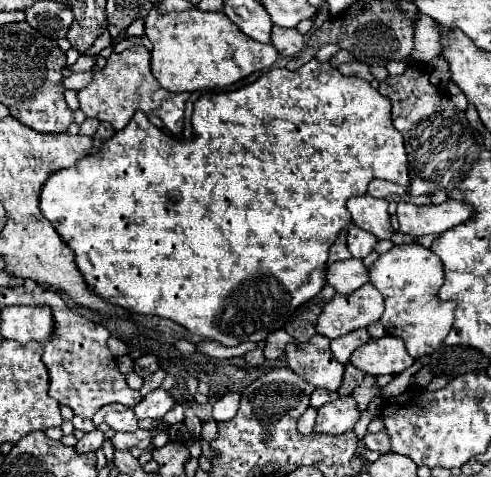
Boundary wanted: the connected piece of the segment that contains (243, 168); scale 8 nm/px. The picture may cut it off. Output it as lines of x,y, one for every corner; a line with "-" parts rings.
311,59
297,71
289,69
269,69
255,83
235,89
221,91
211,95
201,95
193,103
193,135
191,139
179,141
171,135
165,135
159,127
147,121
143,113
135,113
131,121
117,131
103,147
79,161
77,167
61,169
53,173
41,189
41,211
63,237
63,241
75,251
75,263
85,277
87,285
101,297
111,303
135,311
141,315
159,315
183,325
187,331
219,341
227,347
239,345
243,341
261,341
273,329
283,329
285,321
295,313
299,305
313,299
325,285
325,263
329,247
339,237
343,229
351,225
347,211
347,199
353,195
365,195
367,185
373,179
387,179
409,187
409,161
403,147
401,133
393,127
391,119
391,101
373,89
367,81
355,81
353,77
341,75
335,67
327,63
317,63

